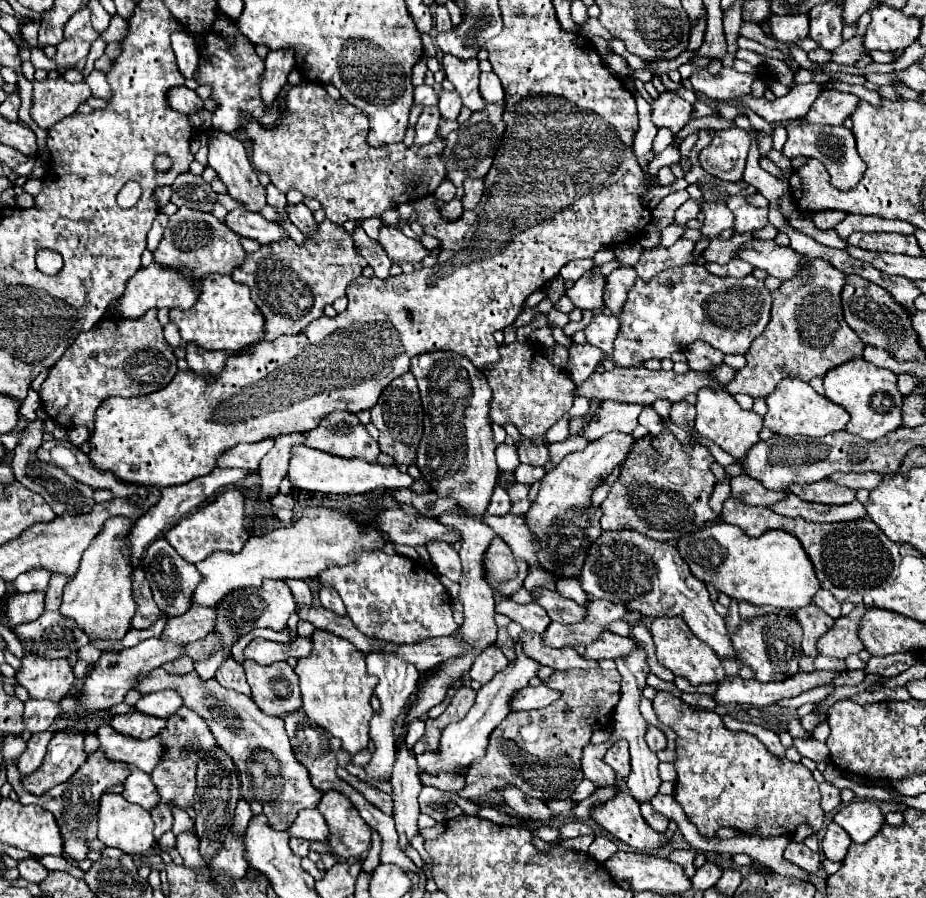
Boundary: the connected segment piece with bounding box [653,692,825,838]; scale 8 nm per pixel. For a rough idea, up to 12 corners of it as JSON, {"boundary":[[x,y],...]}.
{"boundary":[[653,700],[677,734],[675,800],[705,838],[815,832],[803,764],[713,710]]}

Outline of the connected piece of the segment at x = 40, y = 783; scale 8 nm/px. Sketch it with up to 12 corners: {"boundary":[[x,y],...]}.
{"boundary":[[83,730],[53,736],[39,770],[23,786],[41,796],[87,760]]}

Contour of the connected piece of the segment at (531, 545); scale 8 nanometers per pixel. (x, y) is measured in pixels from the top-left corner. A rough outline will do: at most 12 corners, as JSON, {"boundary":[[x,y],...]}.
{"boundary":[[491,516],[483,522],[515,556],[537,568],[539,544],[521,516]]}

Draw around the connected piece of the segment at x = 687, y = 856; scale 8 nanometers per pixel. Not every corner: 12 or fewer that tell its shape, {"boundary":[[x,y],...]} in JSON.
{"boundary":[[693,848],[673,850],[669,860],[683,866],[687,876],[697,872]]}

